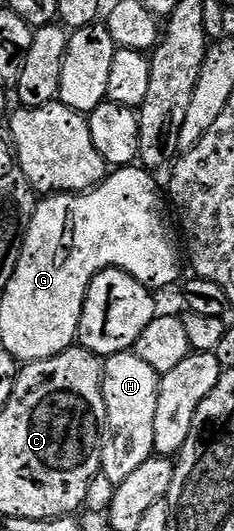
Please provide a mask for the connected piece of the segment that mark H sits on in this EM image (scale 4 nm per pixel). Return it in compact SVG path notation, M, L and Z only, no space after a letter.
M133 350L121 351L105 360L102 372L102 392L106 406L106 418L111 432L122 438L114 452L104 459L104 475L117 485L132 477L140 465L154 455L154 426L158 420L158 395L162 384L160 374L148 363L141 360Z

